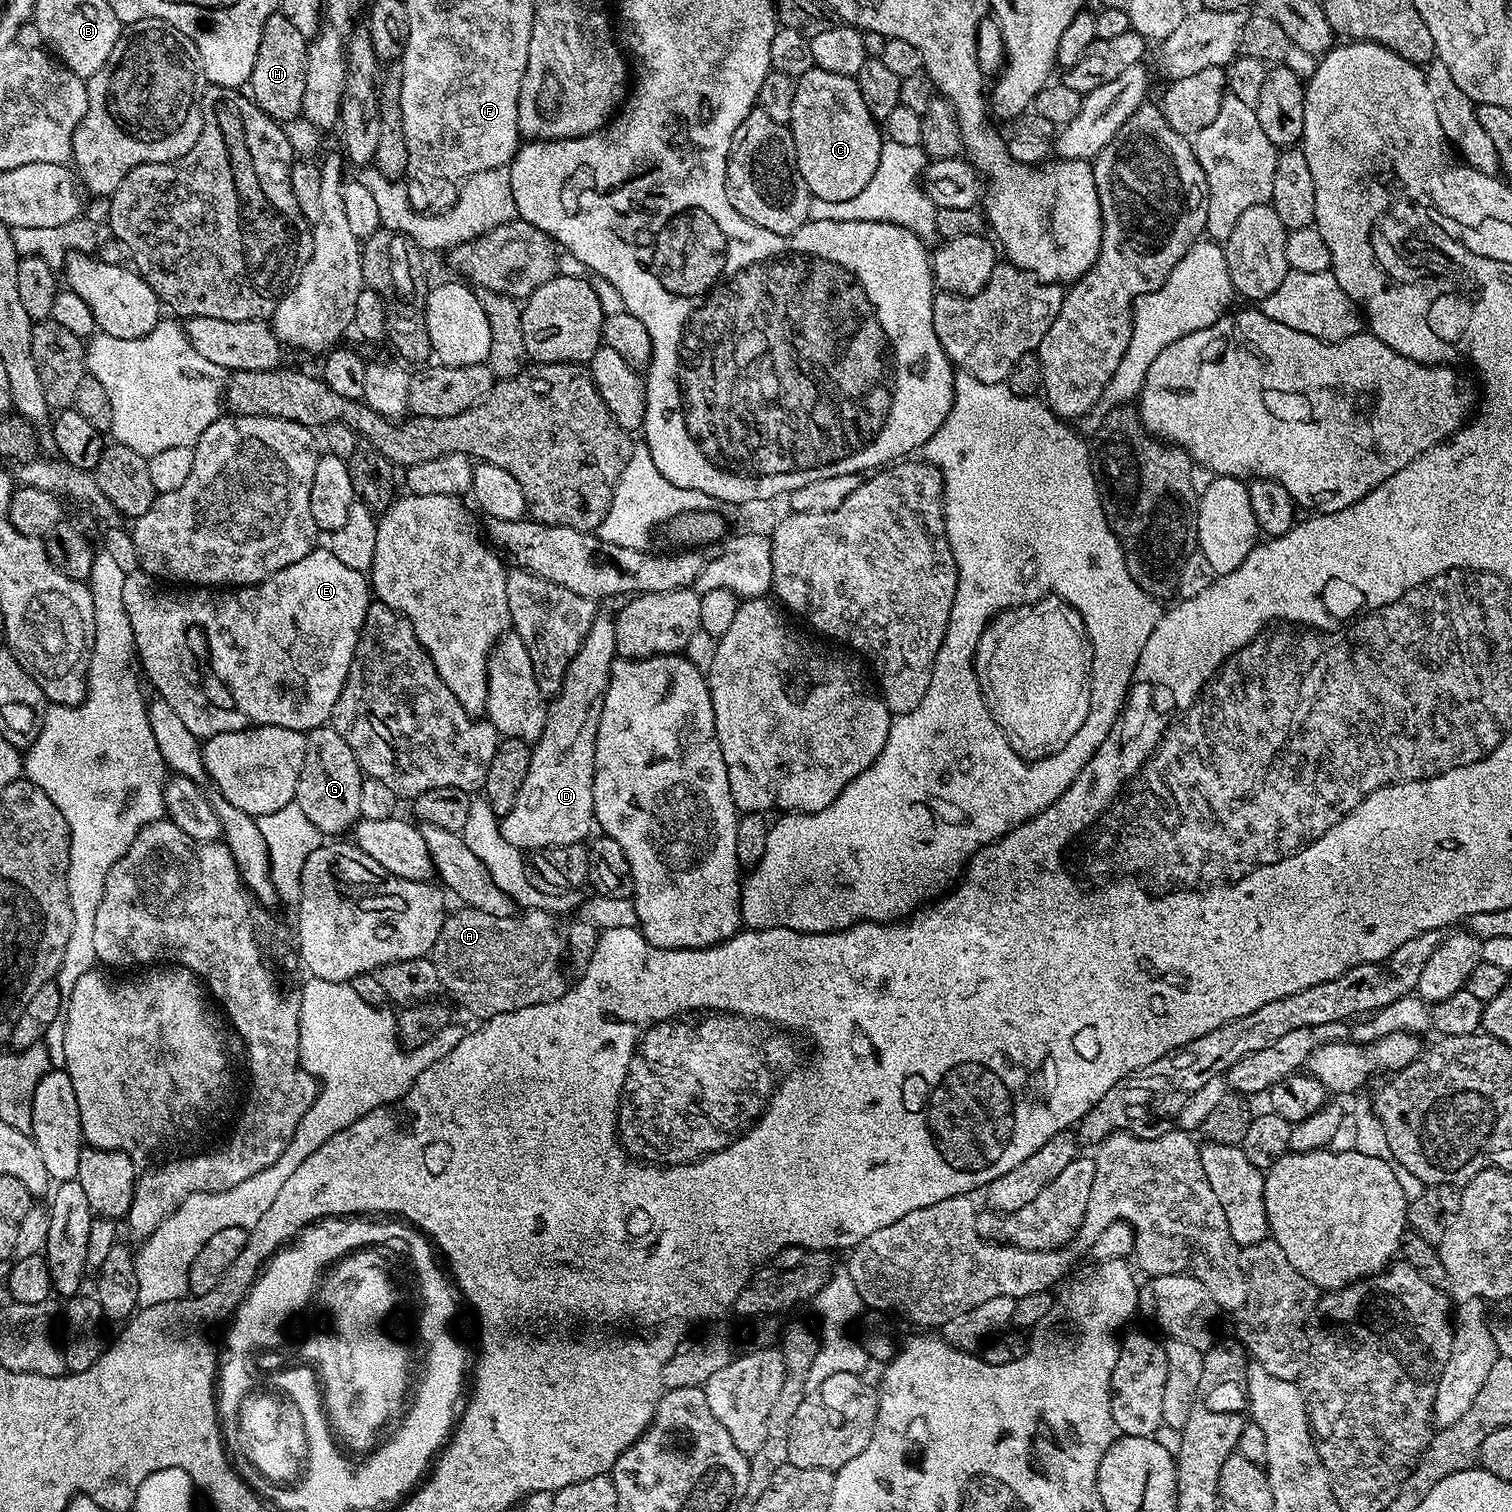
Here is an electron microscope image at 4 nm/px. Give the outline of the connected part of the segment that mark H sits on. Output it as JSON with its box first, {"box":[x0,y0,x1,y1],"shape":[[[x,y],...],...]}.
{"box":[250,14,309,122],"shape":[[[283,14],[270,17],[264,24],[258,46],[258,58],[254,58],[250,96],[267,116],[277,122],[295,121],[302,113],[302,94],[306,94],[309,43],[309,37],[303,36]]]}

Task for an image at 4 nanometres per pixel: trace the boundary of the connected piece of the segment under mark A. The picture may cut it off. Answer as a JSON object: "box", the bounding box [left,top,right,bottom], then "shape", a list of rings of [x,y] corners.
{"box":[430,906,566,1021],"shape":[[[467,906],[461,907],[459,909],[461,912],[456,912],[447,917],[443,926],[441,927],[441,933],[438,934],[437,942],[433,946],[430,953],[430,968],[436,976],[440,979],[440,984],[469,1012],[472,1016],[480,1016],[481,1021],[489,1020],[492,1016],[497,1016],[498,1014],[506,1014],[507,1012],[513,1012],[514,1010],[522,1010],[526,1006],[531,1004],[539,1004],[545,999],[544,991],[548,988],[548,983],[552,980],[552,975],[556,972],[556,967],[560,964],[560,955],[566,952],[566,932],[561,926],[561,922],[557,917],[551,912],[543,912],[540,909],[529,908],[527,910],[521,911],[519,914],[513,914],[510,916],[491,916],[485,912],[479,912],[477,908],[469,908]]]}

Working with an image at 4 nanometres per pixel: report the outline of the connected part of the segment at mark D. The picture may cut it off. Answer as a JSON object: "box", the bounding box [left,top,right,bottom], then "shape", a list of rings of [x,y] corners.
{"box":[500,615,616,851],"shape":[[[610,615],[600,616],[591,621],[580,649],[566,666],[560,691],[547,705],[548,717],[539,739],[535,741],[527,767],[526,777],[514,806],[501,817],[500,832],[507,842],[523,851],[541,851],[558,845],[572,845],[585,841],[595,825],[593,814],[594,757],[597,753],[598,722],[602,722],[602,706],[608,683],[612,677],[612,664],[616,654],[616,622]]]}

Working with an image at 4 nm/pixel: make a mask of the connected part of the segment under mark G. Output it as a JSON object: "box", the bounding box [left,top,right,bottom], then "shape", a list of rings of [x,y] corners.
{"box":[295,726,366,838],"shape":[[[331,726],[313,728],[307,733],[307,738],[306,762],[302,762],[302,774],[298,774],[295,801],[321,834],[328,838],[336,838],[341,835],[339,832],[344,832],[347,828],[348,831],[355,829],[361,819],[362,786],[366,777],[360,771],[360,763],[354,758],[354,750],[346,746],[346,738],[342,738],[342,734],[338,734],[335,728]]]}

